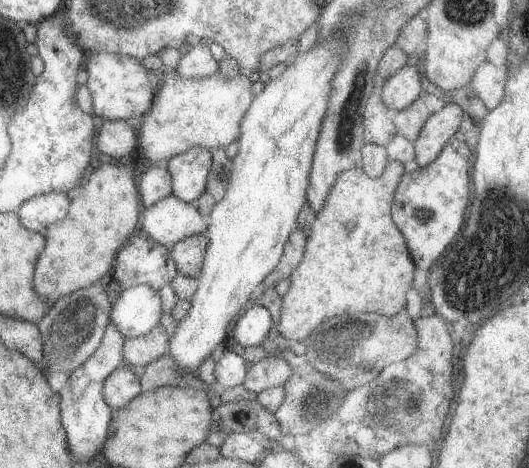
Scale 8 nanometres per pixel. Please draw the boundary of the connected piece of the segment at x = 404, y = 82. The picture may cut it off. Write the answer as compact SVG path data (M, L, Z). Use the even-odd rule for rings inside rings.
M403 66L383 82L377 94L389 112L401 112L417 100L417 96L423 92L419 78L421 76L415 66Z

